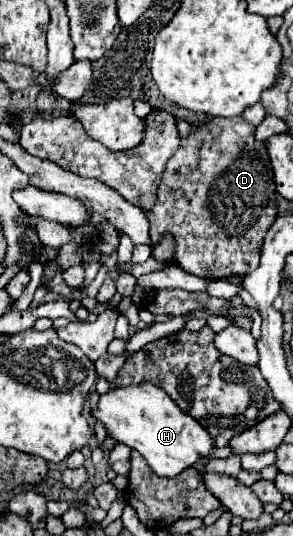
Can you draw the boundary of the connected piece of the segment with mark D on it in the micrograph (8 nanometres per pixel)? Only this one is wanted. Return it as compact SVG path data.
M212 118L210 122L190 126L192 132L180 138L180 148L168 160L158 180L158 200L148 214L152 242L158 242L164 232L174 234L176 264L184 272L206 280L250 274L260 262L264 232L268 232L276 216L276 184L266 144L254 138L256 128L244 118Z

